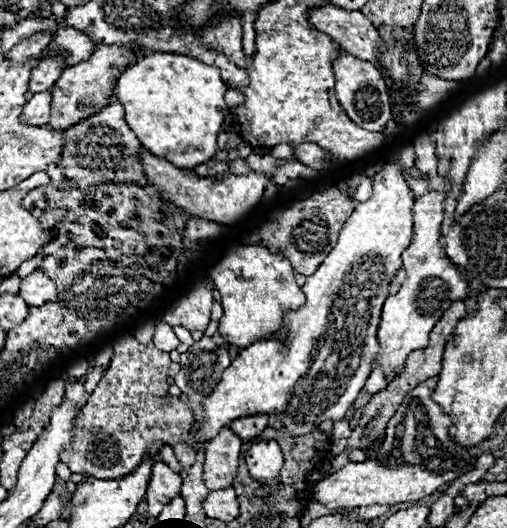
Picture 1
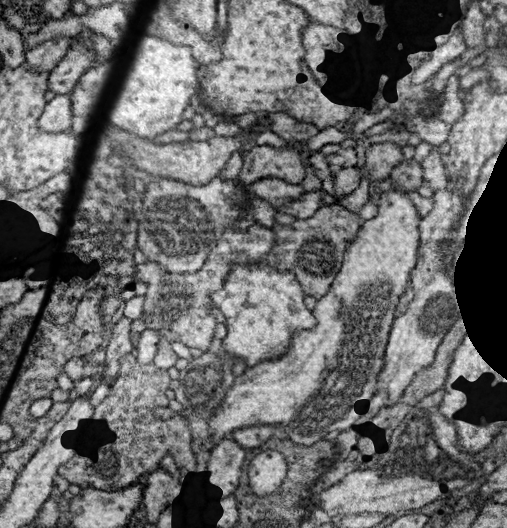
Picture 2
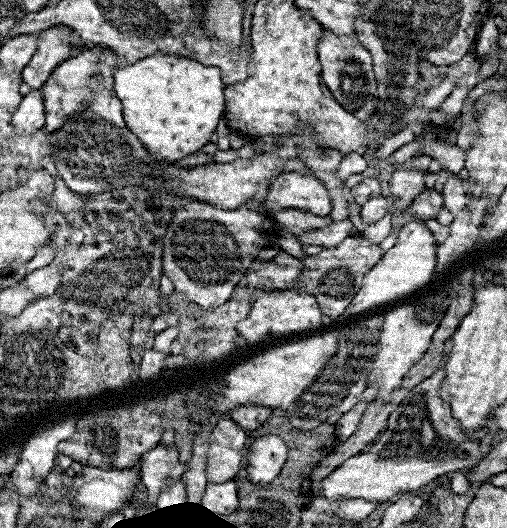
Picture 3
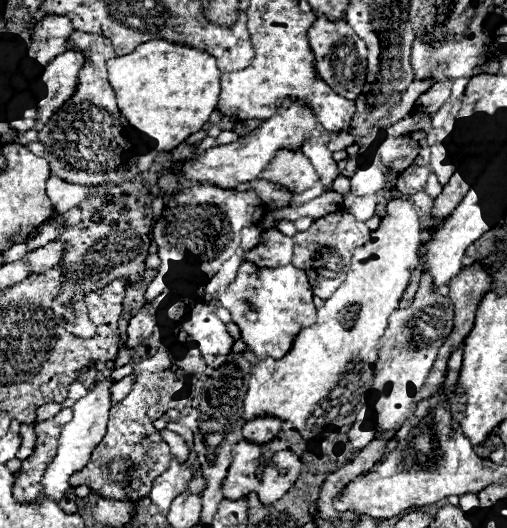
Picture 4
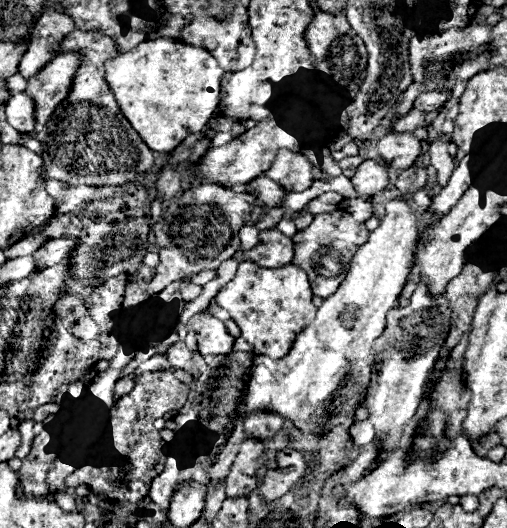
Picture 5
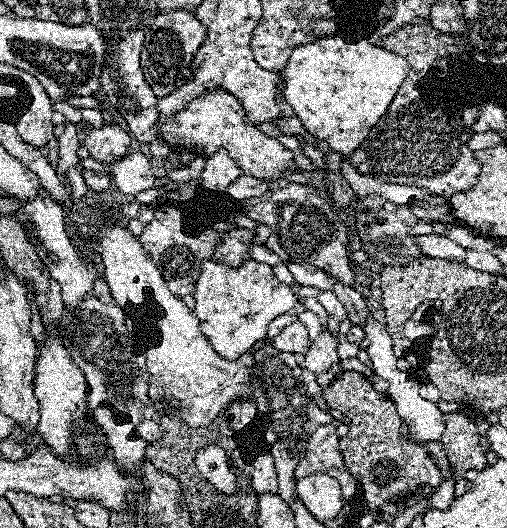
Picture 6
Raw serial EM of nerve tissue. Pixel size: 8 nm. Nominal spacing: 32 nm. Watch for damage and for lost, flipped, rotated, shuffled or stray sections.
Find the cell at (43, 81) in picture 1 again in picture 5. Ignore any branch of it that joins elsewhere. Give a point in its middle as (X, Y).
(50, 31)

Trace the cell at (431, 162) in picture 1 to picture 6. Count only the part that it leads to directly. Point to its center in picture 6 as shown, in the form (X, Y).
(68, 143)

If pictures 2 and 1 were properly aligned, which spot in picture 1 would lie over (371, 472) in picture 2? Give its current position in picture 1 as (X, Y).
(369, 463)

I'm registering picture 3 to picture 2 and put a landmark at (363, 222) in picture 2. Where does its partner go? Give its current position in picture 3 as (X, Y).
(385, 250)

